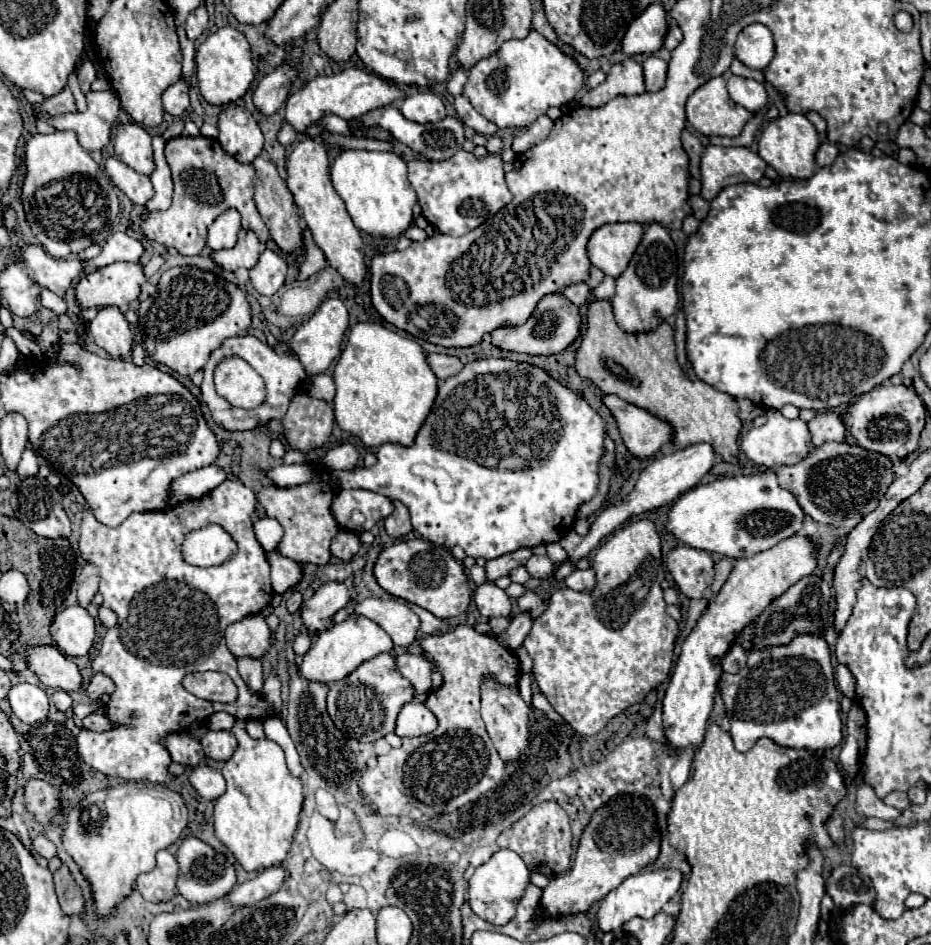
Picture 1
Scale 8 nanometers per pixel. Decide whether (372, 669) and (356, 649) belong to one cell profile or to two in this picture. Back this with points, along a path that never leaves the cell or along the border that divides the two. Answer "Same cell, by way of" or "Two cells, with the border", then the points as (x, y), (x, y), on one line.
Two cells, with the border (328, 685), (331, 682), (343, 680), (357, 666), (374, 658), (377, 654), (393, 652)

